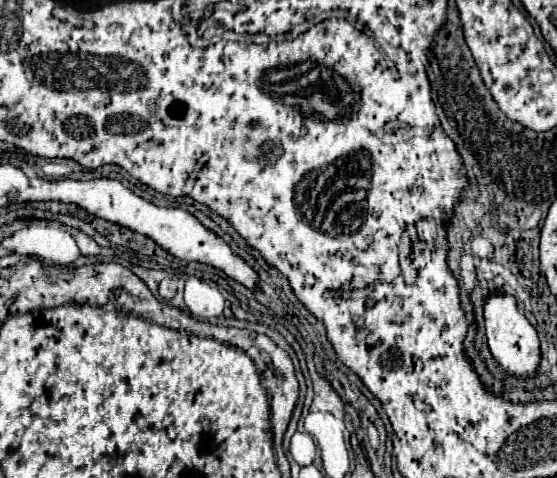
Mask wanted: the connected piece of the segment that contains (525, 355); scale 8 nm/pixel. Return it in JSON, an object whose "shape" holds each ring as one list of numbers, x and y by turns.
{"shape":[[501,290,489,294,483,302,483,318,485,318,487,346,497,364,503,368,503,372,515,378,533,378,541,362,539,336,537,330,531,326,531,322,525,318,525,314,519,312,517,300]]}

